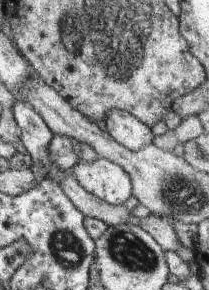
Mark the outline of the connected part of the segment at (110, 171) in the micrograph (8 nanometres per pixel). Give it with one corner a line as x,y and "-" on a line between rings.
108,159
78,160
70,170
83,189
107,203
127,207
133,197
131,176

